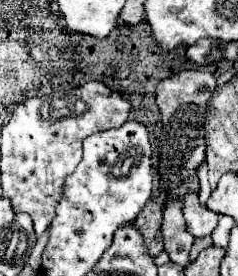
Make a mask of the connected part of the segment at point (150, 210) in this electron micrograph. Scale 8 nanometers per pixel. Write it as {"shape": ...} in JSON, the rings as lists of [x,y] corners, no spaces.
{"shape":[[[149,199],[139,217],[135,219],[135,227],[143,233],[149,253],[153,257],[157,257],[163,251],[161,225],[163,225],[163,205],[159,205],[155,199]]]}

